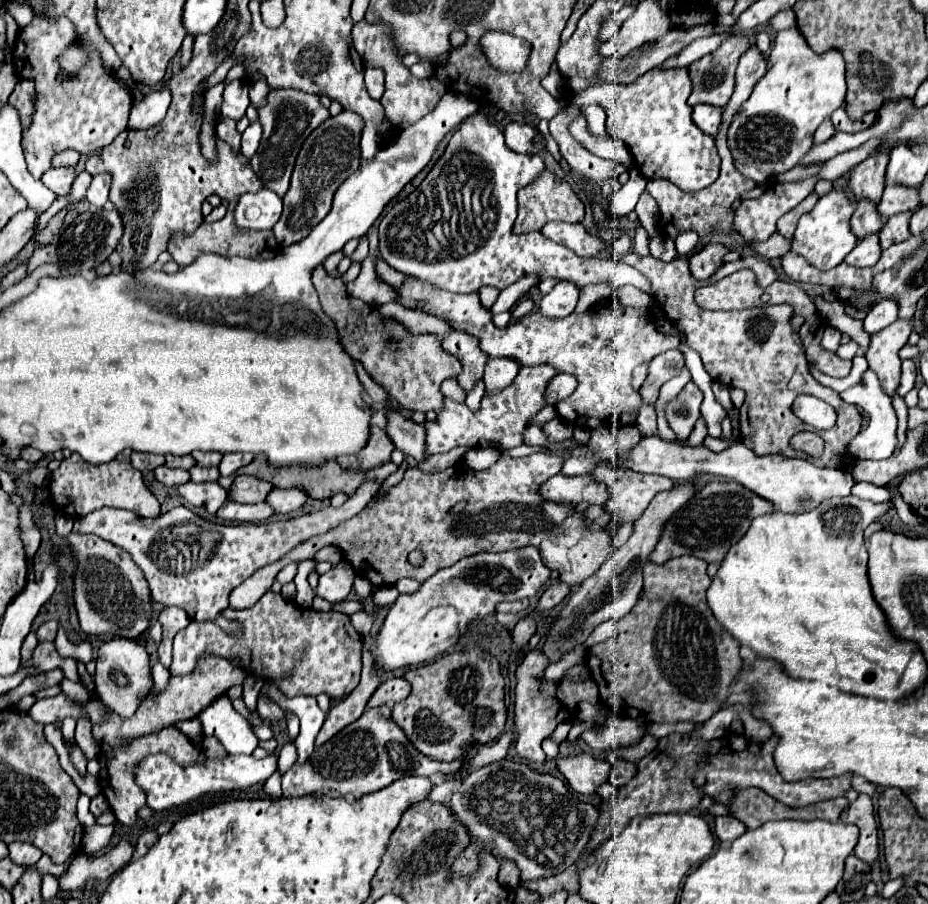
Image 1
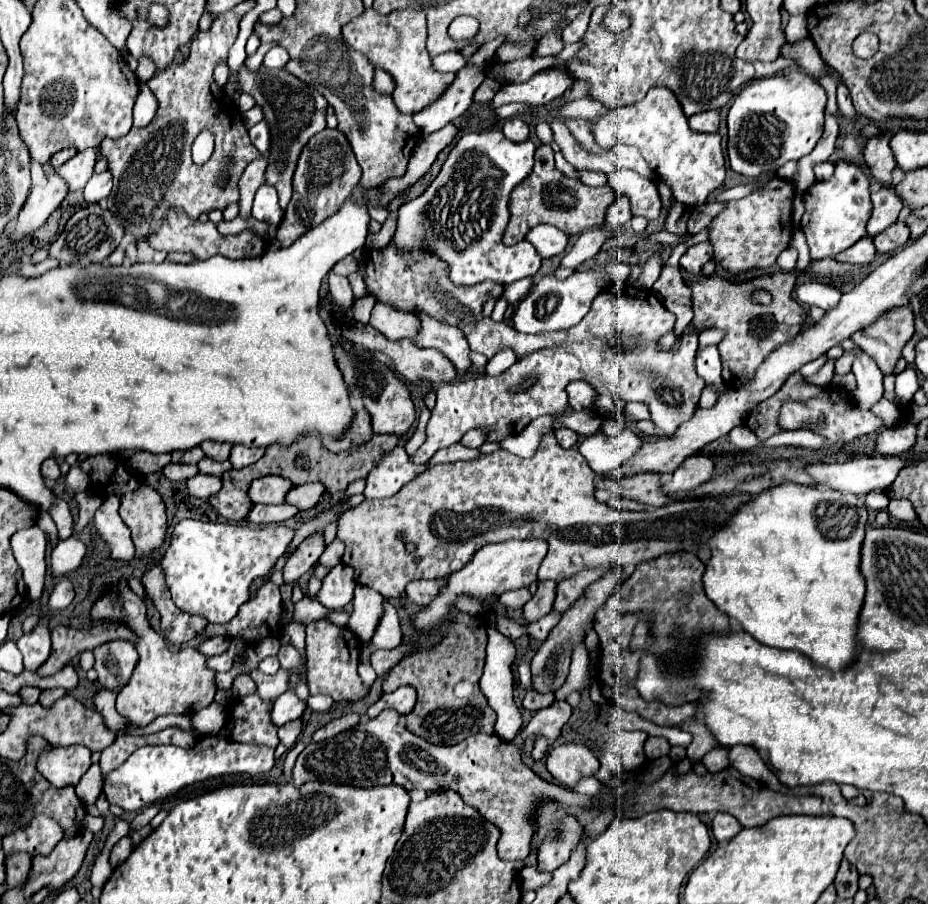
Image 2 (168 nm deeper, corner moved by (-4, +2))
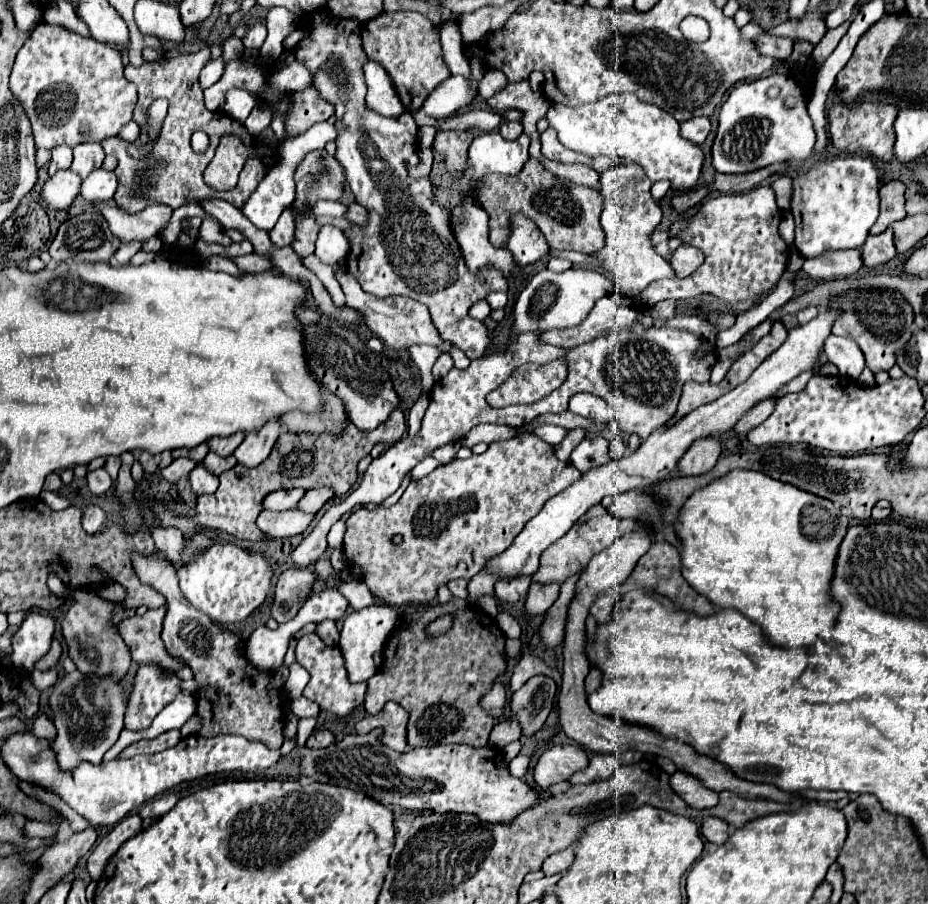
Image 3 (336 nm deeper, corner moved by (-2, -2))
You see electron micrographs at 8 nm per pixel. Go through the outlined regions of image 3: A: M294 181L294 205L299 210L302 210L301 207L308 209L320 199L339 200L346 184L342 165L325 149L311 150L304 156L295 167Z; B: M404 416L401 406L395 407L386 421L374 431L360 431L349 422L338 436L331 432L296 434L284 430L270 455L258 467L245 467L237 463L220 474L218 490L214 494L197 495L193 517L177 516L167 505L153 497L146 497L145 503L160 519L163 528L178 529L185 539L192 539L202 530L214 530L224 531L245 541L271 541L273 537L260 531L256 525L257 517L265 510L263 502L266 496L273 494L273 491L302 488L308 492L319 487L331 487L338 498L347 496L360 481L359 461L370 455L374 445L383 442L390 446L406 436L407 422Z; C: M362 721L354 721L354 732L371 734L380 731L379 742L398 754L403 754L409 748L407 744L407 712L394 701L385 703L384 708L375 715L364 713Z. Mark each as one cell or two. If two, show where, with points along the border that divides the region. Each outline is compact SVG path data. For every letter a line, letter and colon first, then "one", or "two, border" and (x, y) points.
A: one
B: one
C: one

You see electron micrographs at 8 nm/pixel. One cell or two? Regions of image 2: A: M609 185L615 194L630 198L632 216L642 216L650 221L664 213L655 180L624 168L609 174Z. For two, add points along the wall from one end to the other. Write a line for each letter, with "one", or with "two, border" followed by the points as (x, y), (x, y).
A: one

